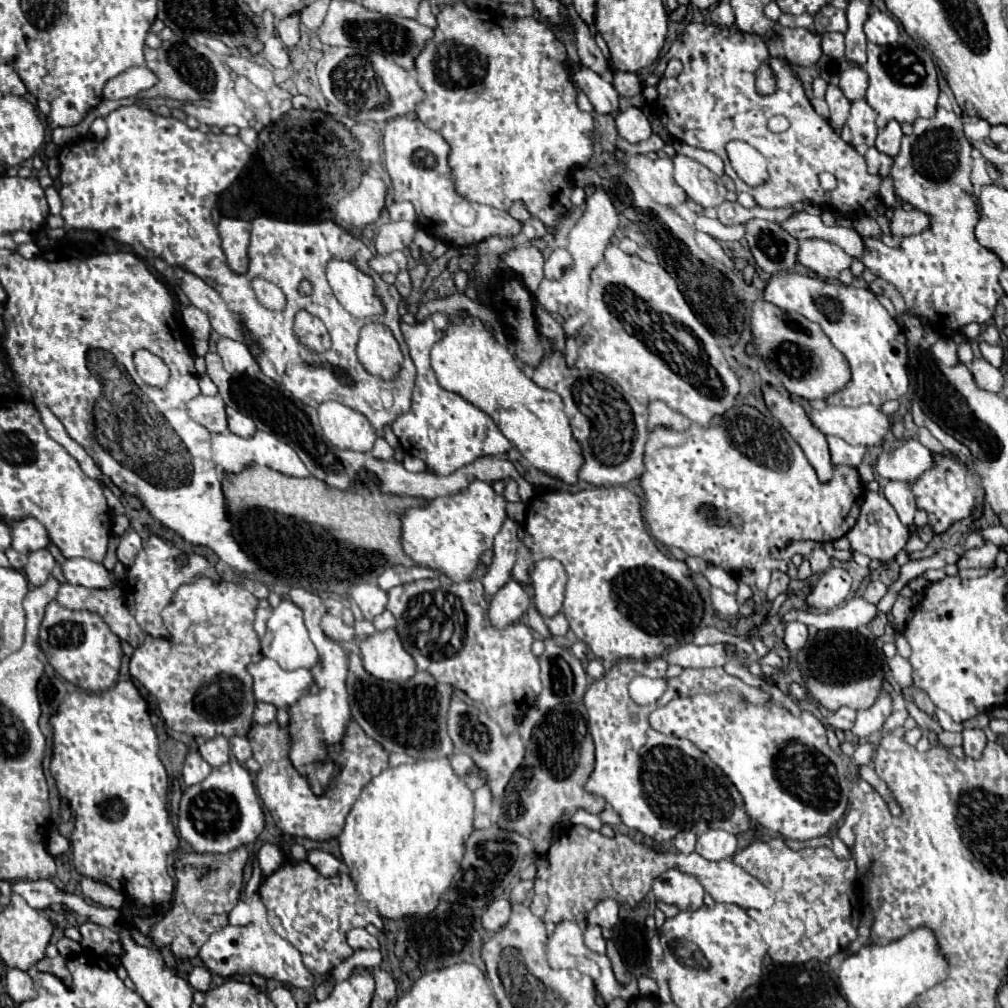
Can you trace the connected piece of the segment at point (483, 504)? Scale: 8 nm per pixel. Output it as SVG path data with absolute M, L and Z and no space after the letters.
M475 480L457 496L443 496L425 508L409 508L403 516L403 550L417 564L437 570L453 582L465 582L477 568L483 550L493 548L493 538L507 520L507 500L495 494L491 484Z

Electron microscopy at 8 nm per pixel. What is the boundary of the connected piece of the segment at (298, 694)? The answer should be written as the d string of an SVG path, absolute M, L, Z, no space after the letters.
M263 658L261 662L251 664L249 672L253 676L255 700L271 702L277 708L289 708L297 704L305 694L315 694L319 690L311 670L299 668L287 672L271 658Z

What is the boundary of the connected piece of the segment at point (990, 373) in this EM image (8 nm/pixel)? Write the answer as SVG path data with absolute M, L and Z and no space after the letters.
M975 358L969 364L969 370L971 370L971 374L973 374L973 378L981 390L999 392L1003 388L1003 374L999 372L999 368L991 366L987 360Z

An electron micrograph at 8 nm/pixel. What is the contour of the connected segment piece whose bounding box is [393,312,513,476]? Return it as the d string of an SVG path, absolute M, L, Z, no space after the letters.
M439 312L431 314L425 322L401 324L401 332L409 346L409 354L417 366L417 380L411 410L407 414L401 414L393 422L393 432L399 438L405 452L415 458L421 458L427 464L427 470L437 476L453 474L461 466L471 464L481 456L499 456L513 448L513 444L501 434L501 430L497 428L497 424L491 420L489 414L485 414L459 394L439 386L435 372L429 366L429 352L431 346L439 338L443 338L449 324L451 324L449 318Z

